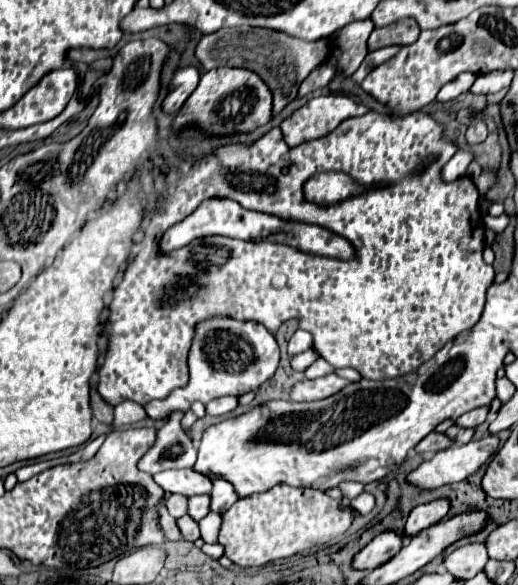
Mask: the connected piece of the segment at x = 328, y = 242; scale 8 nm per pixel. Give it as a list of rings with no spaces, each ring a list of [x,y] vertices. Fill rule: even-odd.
[[[208,198],[208,200],[204,200],[190,216],[186,216],[178,224],[170,226],[166,230],[166,234],[160,238],[158,246],[160,246],[162,252],[172,252],[176,248],[190,244],[196,238],[206,238],[206,236],[214,236],[214,234],[250,240],[250,242],[262,242],[262,240],[280,242],[280,244],[288,244],[288,246],[292,246],[300,252],[326,256],[326,258],[338,258],[338,260],[354,260],[356,258],[356,248],[344,236],[334,234],[328,228],[322,228],[318,224],[284,220],[280,216],[272,216],[272,214],[264,214],[264,212],[246,210],[236,200],[230,200],[230,198]]]

